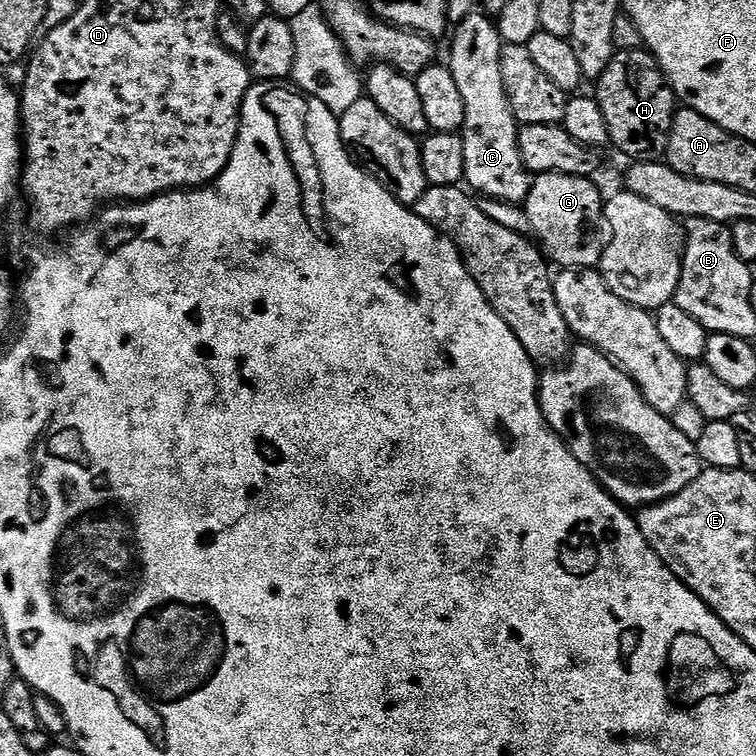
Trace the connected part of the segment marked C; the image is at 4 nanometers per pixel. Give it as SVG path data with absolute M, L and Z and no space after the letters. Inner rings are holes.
M477 10L470 13L463 22L455 25L453 32L450 36L450 39L452 38L452 57L446 60L446 67L454 74L454 82L458 85L458 90L466 105L466 122L462 129L462 135L466 146L464 178L467 187L473 193L481 192L479 195L489 200L501 200L523 205L532 188L533 177L526 170L526 166L522 162L522 154L518 150L520 125L516 123L516 115L506 98L506 86L502 82L500 55L505 43L500 38L497 21L493 17L485 16L483 11Z

